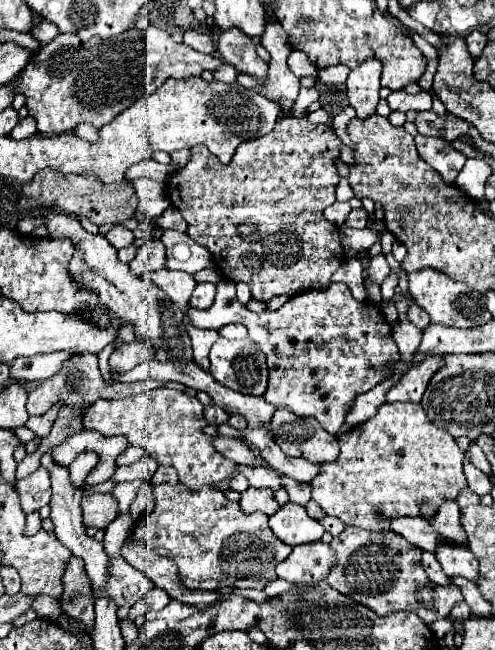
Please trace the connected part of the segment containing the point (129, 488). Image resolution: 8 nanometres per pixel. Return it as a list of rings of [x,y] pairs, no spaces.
[[[136,480],[136,482],[118,482],[112,490],[112,496],[118,502],[118,514],[124,514],[130,510],[132,500],[136,498],[136,490],[144,484],[146,480]]]

